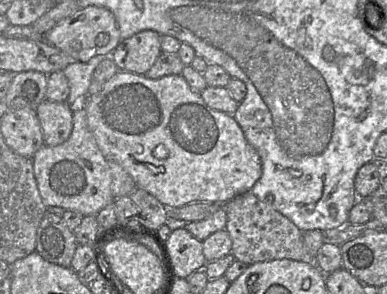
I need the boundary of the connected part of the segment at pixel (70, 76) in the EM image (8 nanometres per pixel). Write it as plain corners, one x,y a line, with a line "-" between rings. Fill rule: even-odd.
94,56
88,62
73,61
63,70
70,87
66,100
70,106
79,104
87,96
92,74
104,57

